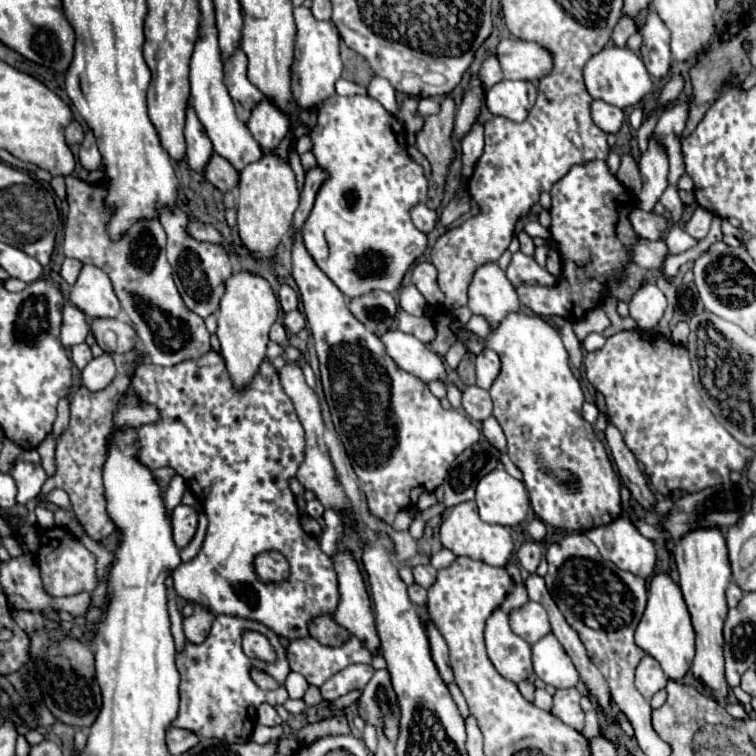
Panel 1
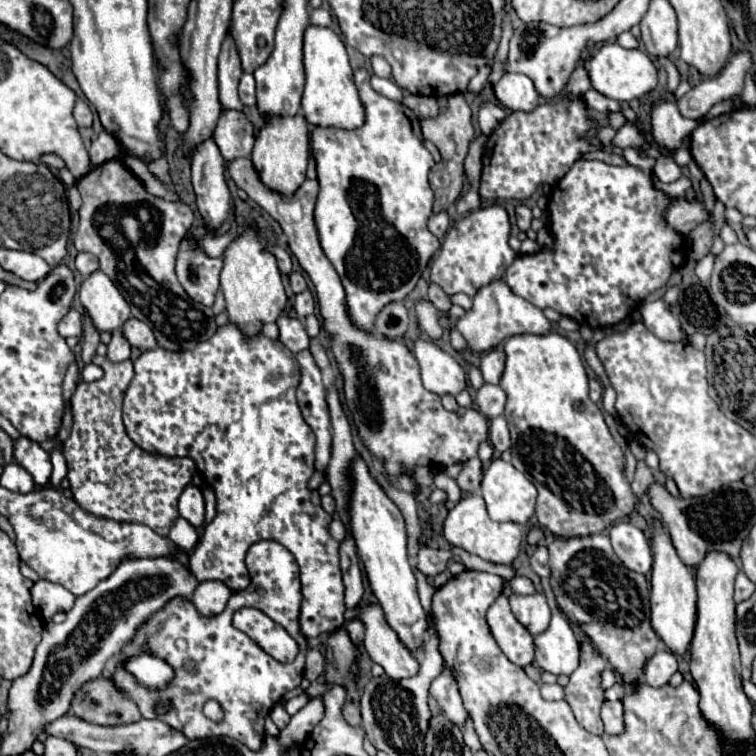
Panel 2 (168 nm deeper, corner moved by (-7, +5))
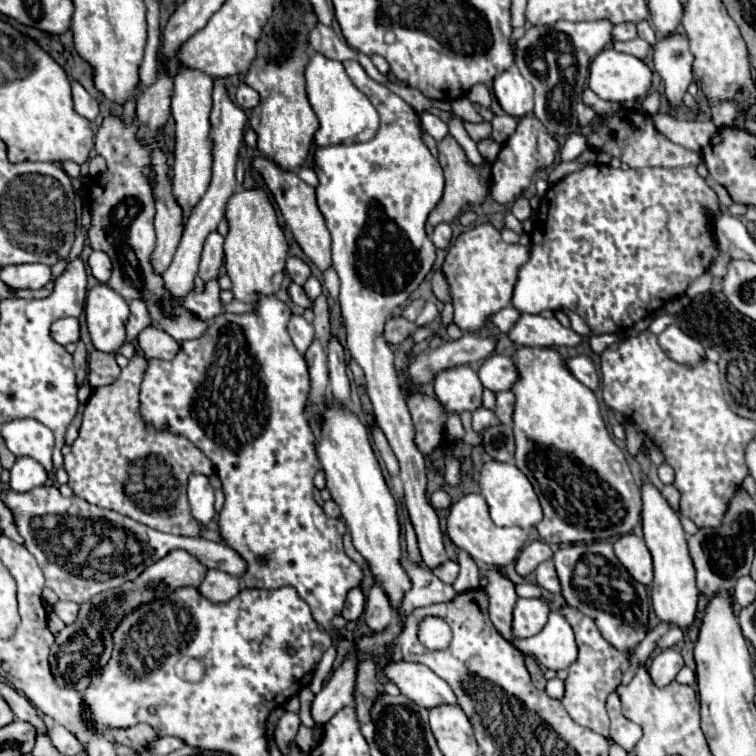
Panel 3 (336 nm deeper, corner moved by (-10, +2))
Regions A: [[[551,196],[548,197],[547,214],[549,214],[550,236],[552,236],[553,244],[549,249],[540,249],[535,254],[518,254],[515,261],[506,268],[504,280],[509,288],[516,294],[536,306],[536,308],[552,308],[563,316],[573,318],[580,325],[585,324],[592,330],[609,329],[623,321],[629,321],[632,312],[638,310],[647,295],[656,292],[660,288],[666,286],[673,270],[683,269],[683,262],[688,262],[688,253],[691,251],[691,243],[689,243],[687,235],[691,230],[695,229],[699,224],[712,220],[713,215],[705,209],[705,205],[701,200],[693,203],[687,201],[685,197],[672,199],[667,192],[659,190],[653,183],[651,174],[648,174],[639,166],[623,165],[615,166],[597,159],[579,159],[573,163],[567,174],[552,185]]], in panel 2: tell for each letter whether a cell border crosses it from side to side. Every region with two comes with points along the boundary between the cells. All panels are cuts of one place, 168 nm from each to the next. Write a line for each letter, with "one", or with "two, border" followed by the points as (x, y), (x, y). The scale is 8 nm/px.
A: two, border (672, 199), (664, 211), (665, 221), (686, 236)

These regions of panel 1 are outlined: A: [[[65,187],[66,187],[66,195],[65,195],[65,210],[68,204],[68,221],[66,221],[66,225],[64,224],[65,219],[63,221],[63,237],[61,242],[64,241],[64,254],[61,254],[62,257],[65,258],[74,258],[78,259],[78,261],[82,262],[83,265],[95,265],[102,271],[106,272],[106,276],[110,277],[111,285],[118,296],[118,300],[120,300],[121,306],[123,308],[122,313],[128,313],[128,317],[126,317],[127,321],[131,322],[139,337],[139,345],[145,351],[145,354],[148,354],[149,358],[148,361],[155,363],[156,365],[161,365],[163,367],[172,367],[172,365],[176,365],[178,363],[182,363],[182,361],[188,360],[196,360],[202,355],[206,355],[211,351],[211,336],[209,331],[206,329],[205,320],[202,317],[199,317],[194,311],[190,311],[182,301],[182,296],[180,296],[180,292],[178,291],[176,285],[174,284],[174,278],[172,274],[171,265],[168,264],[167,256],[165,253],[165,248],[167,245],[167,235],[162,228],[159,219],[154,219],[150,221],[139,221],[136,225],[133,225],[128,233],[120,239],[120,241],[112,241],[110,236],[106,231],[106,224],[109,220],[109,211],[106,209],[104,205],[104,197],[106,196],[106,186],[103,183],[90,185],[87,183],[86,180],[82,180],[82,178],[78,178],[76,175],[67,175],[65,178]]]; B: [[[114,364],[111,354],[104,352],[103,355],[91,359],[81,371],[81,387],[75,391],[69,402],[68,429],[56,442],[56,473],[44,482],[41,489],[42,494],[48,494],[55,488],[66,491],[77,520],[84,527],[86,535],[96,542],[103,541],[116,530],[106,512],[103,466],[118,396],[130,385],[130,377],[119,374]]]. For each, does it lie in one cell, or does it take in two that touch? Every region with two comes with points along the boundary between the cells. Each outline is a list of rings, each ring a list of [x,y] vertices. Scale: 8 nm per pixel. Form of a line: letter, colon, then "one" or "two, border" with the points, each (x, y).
A: one
B: two, border (118, 373), (112, 382), (101, 390), (93, 392), (83, 385), (81, 386)

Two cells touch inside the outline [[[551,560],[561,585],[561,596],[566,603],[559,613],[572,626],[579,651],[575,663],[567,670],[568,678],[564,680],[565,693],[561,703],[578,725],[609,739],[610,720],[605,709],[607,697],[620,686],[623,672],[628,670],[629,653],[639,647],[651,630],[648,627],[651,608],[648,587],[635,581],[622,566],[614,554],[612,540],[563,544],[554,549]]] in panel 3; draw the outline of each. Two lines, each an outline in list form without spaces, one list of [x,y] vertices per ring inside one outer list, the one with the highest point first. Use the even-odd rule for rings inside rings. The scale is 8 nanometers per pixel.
[[[612,540],[593,541],[579,544],[563,544],[556,547],[551,558],[555,565],[556,574],[561,585],[561,596],[565,603],[572,609],[577,609],[586,615],[596,627],[606,642],[610,643],[617,651],[629,654],[639,647],[639,644],[650,632],[648,619],[651,608],[648,587],[635,581],[626,567],[622,566],[613,551]]]
[[[566,604],[559,610],[572,626],[578,655],[575,663],[567,670],[568,678],[564,680],[565,693],[561,700],[570,717],[581,725],[609,739],[609,715],[605,709],[607,697],[621,684],[623,672],[628,670],[629,654],[617,651],[606,639],[602,637],[598,627],[592,619],[581,614],[577,609],[572,609]]]

